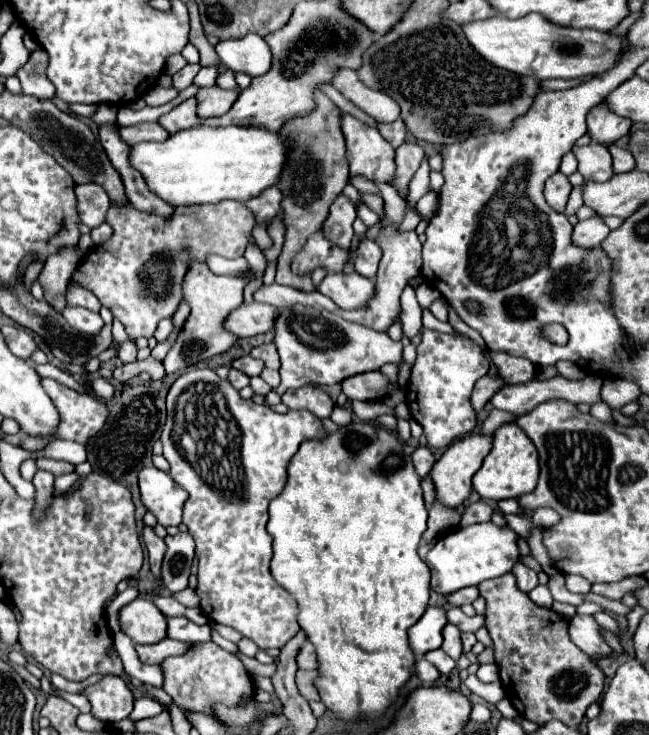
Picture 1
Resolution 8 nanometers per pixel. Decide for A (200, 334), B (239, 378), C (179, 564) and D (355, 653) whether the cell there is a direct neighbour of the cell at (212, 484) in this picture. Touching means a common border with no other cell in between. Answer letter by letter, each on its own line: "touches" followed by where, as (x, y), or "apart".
A: touches (186, 369)
B: touches (232, 385)
C: touches (194, 544)
D: touches (272, 535)

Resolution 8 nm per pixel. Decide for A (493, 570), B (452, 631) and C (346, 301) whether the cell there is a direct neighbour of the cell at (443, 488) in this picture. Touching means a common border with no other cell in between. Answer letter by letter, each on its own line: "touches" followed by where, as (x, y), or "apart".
A: apart
B: apart
C: apart

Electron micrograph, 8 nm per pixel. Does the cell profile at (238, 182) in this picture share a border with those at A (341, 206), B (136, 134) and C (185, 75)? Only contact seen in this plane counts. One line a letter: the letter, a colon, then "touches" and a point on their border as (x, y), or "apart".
A: apart
B: touches (150, 140)
C: apart

